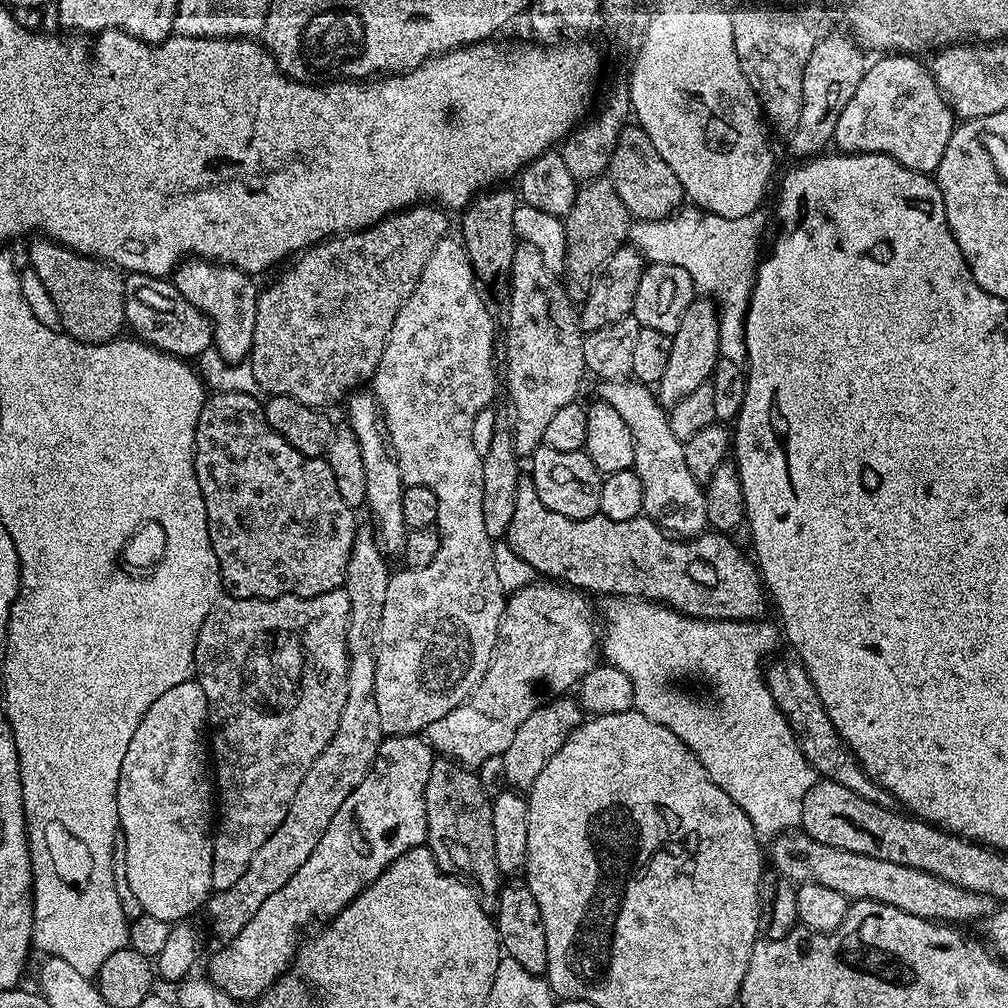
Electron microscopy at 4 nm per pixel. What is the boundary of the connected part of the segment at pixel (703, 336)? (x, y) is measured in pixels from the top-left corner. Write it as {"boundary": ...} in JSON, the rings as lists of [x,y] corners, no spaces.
{"boundary":[[[711,298],[692,300],[690,306],[686,306],[686,314],[682,314],[682,323],[671,337],[670,358],[658,385],[658,399],[668,410],[698,386],[709,383],[716,362],[721,359],[720,314],[716,301]]]}

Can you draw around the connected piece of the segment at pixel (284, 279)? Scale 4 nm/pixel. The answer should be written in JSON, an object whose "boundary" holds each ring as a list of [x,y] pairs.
{"boundary":[[[428,202],[393,212],[388,219],[360,232],[346,232],[313,244],[293,268],[286,269],[268,289],[265,287],[258,298],[250,353],[252,376],[264,394],[298,398],[306,406],[324,410],[327,404],[340,399],[341,403],[359,380],[371,381],[402,302],[430,262],[434,246],[449,235],[448,216],[445,209]]]}

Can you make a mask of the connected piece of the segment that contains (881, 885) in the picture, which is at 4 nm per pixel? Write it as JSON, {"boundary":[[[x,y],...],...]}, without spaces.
{"boundary":[[[793,830],[771,841],[770,864],[780,875],[797,885],[817,884],[830,886],[838,894],[846,894],[849,901],[873,900],[886,906],[894,906],[906,914],[914,914],[923,920],[960,922],[976,920],[992,915],[998,908],[997,901],[986,894],[954,886],[934,874],[914,870],[914,866],[898,866],[898,862],[886,862],[886,858],[870,858],[854,850],[838,850],[838,846],[826,846],[814,842],[802,830]]]}

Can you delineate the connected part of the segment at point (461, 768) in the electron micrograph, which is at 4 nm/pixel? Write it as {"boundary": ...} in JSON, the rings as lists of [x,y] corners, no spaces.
{"boundary":[[[436,758],[432,761],[432,769],[430,770],[430,778],[426,782],[426,818],[428,819],[428,839],[427,847],[431,848],[432,855],[436,857],[437,864],[445,870],[451,870],[455,875],[462,877],[468,881],[480,897],[480,902],[484,909],[491,911],[496,901],[499,899],[502,887],[502,875],[498,870],[498,862],[494,859],[494,822],[492,821],[492,801],[488,795],[482,790],[482,782],[479,775],[471,767],[456,763],[455,760],[447,758]]]}

